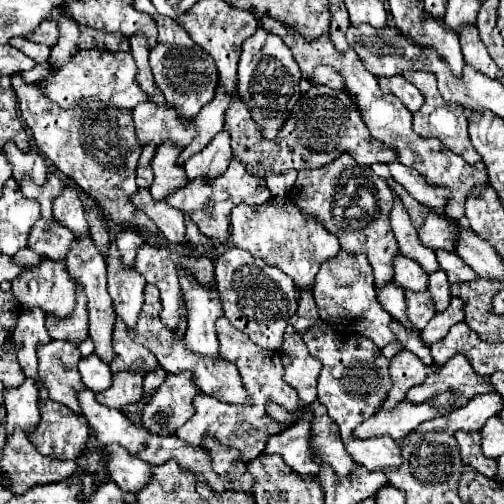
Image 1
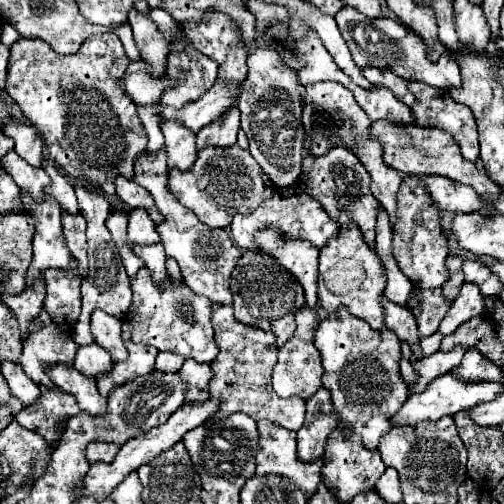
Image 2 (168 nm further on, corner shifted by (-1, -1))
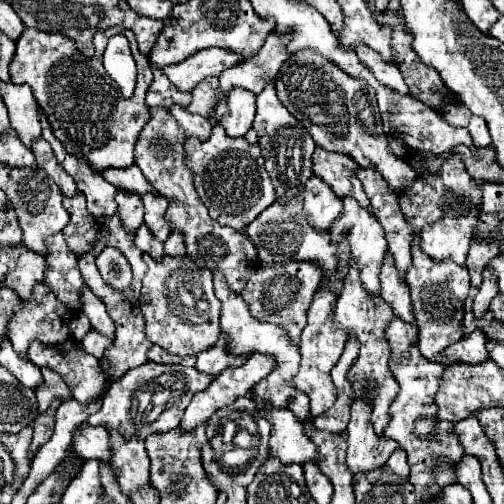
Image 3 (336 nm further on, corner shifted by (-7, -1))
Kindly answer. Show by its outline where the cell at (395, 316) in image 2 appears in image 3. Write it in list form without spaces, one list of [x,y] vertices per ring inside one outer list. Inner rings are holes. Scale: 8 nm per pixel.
[[[387,252],[383,268],[381,268],[381,298],[393,308],[395,316],[403,322],[415,324],[415,316],[411,312],[411,300],[409,300],[409,288],[399,278],[399,272],[395,272],[391,254]]]

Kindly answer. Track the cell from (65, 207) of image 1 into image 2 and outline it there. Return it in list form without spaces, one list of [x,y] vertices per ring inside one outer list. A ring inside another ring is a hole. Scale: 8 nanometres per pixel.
[[[41,160],[41,168],[49,174],[51,178],[51,184],[45,188],[47,194],[51,194],[53,198],[57,198],[57,202],[61,204],[63,210],[67,210],[69,214],[77,214],[79,212],[79,206],[77,206],[77,198],[75,198],[75,192],[73,192],[73,186],[67,182],[65,176],[59,174],[59,170],[49,162],[49,160]]]

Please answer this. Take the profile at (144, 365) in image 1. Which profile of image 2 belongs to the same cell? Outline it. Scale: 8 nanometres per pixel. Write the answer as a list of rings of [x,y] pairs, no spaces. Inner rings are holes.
[[[95,310],[93,318],[91,318],[91,332],[97,344],[101,344],[103,348],[109,350],[109,354],[113,356],[113,362],[117,360],[125,360],[127,350],[125,344],[121,340],[121,320],[103,312],[103,310]]]

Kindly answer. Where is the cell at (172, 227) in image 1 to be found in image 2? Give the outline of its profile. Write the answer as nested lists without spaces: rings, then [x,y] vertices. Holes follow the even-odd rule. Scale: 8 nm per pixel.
[[[117,176],[115,178],[115,192],[117,192],[117,198],[121,202],[125,202],[129,208],[145,206],[155,224],[159,224],[163,220],[161,212],[157,210],[155,202],[153,202],[153,196],[149,196],[149,192],[145,192],[145,188],[135,184],[133,180],[127,180],[125,176]]]

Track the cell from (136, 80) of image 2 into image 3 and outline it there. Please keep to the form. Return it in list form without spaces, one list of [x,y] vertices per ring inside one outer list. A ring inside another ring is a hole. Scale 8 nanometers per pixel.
[[[207,48],[185,58],[179,64],[165,66],[161,72],[177,90],[191,92],[203,78],[219,76],[223,70],[235,66],[237,62],[241,62],[241,58],[235,56],[235,52],[223,48]]]

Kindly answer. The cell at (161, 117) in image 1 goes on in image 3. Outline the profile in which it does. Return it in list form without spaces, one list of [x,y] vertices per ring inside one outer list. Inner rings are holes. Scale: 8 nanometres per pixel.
[[[271,32],[257,56],[227,68],[219,76],[219,98],[227,98],[229,92],[237,86],[259,94],[275,78],[281,64],[289,58],[289,52],[285,50],[287,42],[289,36],[275,36],[275,32]]]

